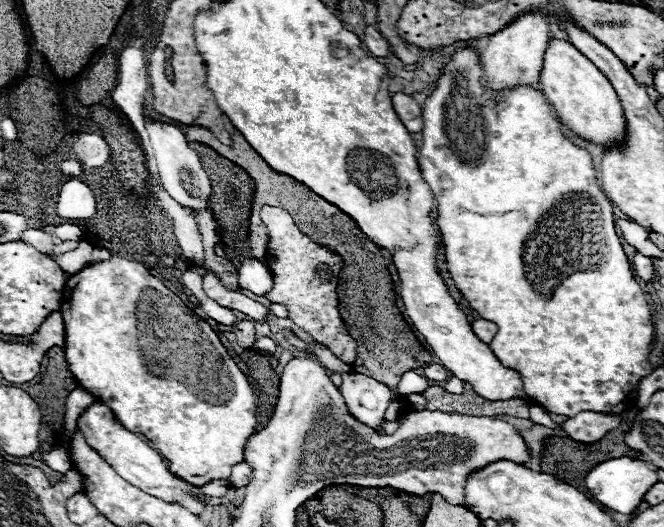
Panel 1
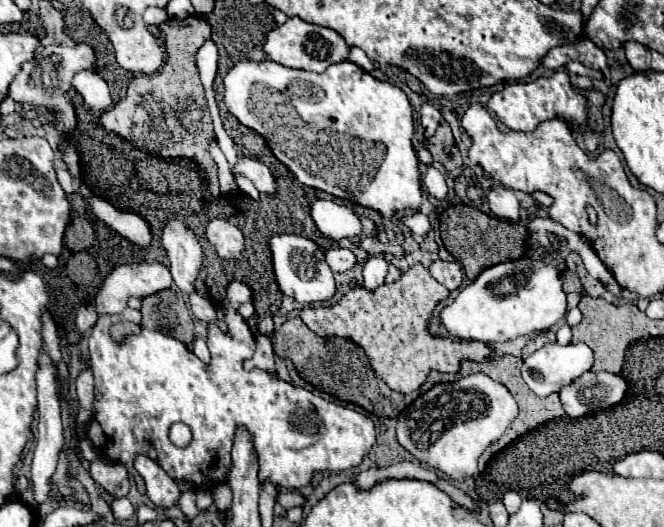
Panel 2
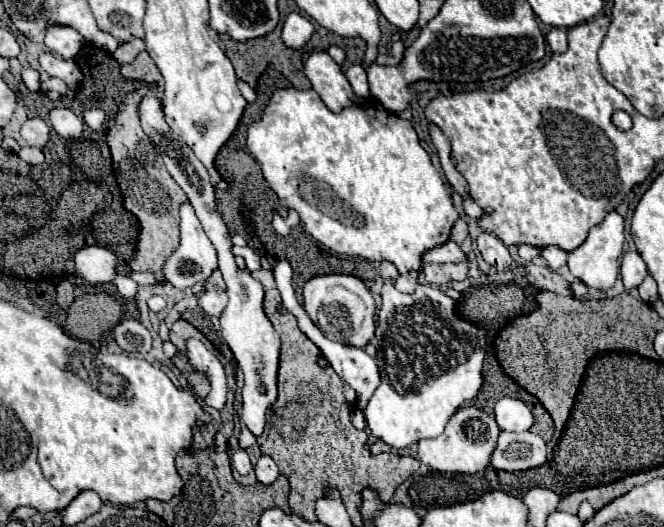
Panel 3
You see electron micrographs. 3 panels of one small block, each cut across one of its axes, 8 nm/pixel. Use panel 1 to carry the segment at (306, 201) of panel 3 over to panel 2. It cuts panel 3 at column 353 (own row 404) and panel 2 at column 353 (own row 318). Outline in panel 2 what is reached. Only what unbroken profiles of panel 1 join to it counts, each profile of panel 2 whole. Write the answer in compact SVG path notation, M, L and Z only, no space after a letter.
M272 60L240 62L224 78L226 108L250 130L258 132L272 154L304 186L328 192L340 200L352 200L358 206L376 210L384 220L402 210L420 210L422 182L418 158L412 146L414 118L408 96L394 84L376 80L352 62L328 66L322 74L292 70Z

